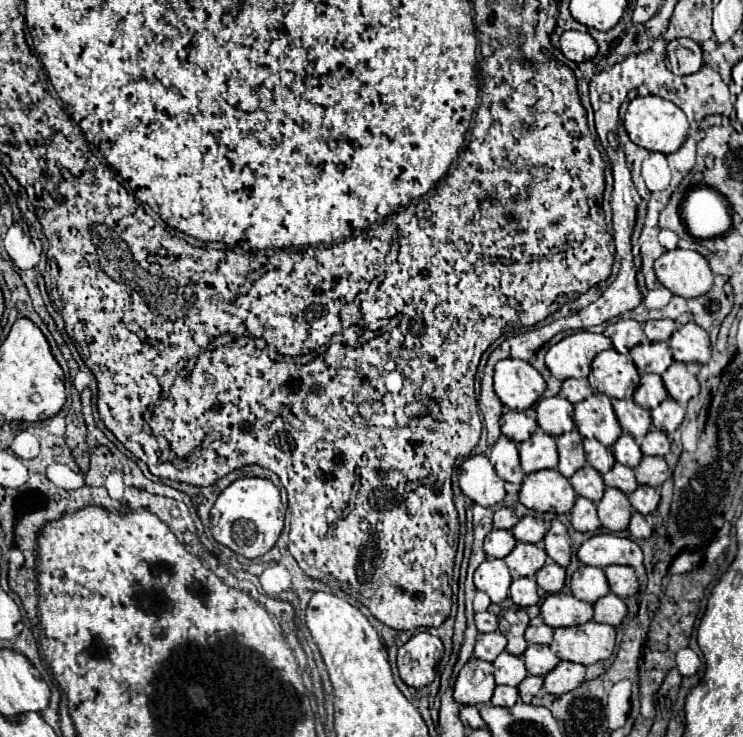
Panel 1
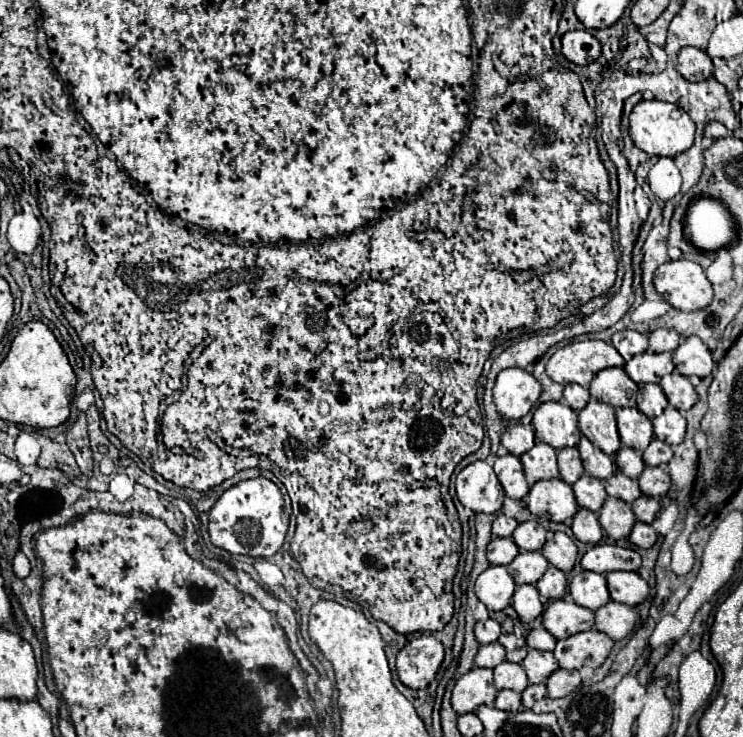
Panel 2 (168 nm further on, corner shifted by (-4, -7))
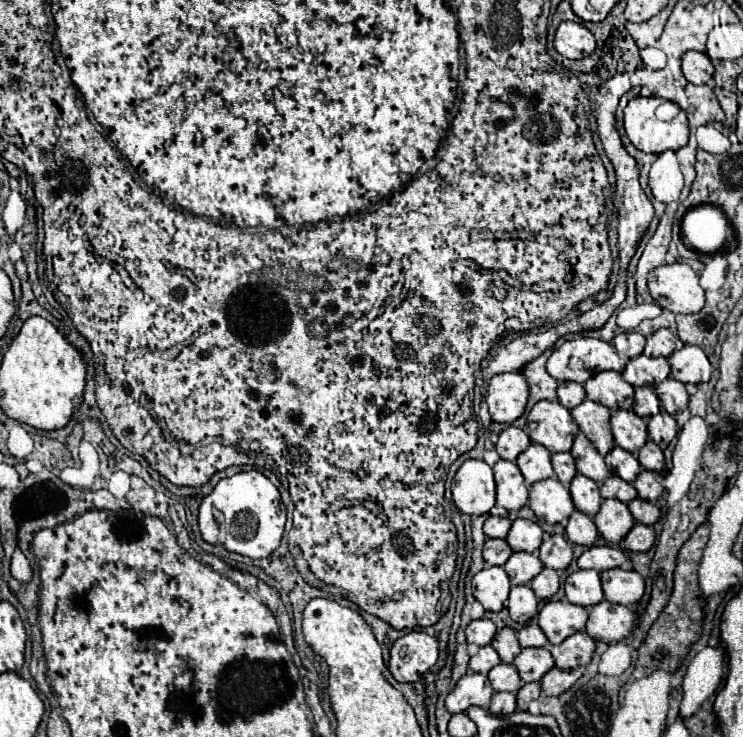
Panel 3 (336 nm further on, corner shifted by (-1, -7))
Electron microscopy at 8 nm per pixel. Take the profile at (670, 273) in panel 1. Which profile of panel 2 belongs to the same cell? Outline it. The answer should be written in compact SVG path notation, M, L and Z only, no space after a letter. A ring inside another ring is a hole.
M679 258L655 270L655 290L683 312L701 310L713 300L713 286L697 262Z

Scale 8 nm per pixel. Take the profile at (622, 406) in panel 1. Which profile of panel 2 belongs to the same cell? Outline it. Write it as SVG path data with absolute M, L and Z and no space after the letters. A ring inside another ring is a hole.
M615 408L621 442L635 450L645 450L653 440L651 420L637 408Z

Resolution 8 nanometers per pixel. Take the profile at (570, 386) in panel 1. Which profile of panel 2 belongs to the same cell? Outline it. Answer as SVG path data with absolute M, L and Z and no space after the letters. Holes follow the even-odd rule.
M567 384L565 386L565 392L563 392L563 398L565 398L565 402L573 408L573 410L583 410L587 404L589 404L589 400L591 400L591 394L589 394L589 390L587 388L583 388L583 386L579 386L579 384Z

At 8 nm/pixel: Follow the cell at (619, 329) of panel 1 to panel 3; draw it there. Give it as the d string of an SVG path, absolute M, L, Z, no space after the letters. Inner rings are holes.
M622 332L612 340L618 356L624 358L624 360L640 356L642 350L644 350L644 342L646 342L646 338L638 332Z

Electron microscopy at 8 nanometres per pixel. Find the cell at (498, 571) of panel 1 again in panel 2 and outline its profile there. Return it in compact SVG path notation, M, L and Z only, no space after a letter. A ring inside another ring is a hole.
M489 566L475 582L475 592L487 610L505 610L511 602L515 582L505 566Z

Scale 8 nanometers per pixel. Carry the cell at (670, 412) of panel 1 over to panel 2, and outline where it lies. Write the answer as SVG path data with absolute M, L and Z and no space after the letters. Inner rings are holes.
M667 406L667 410L663 410L661 416L653 418L653 432L655 438L667 442L667 444L681 444L685 440L685 418L683 414L673 408Z

